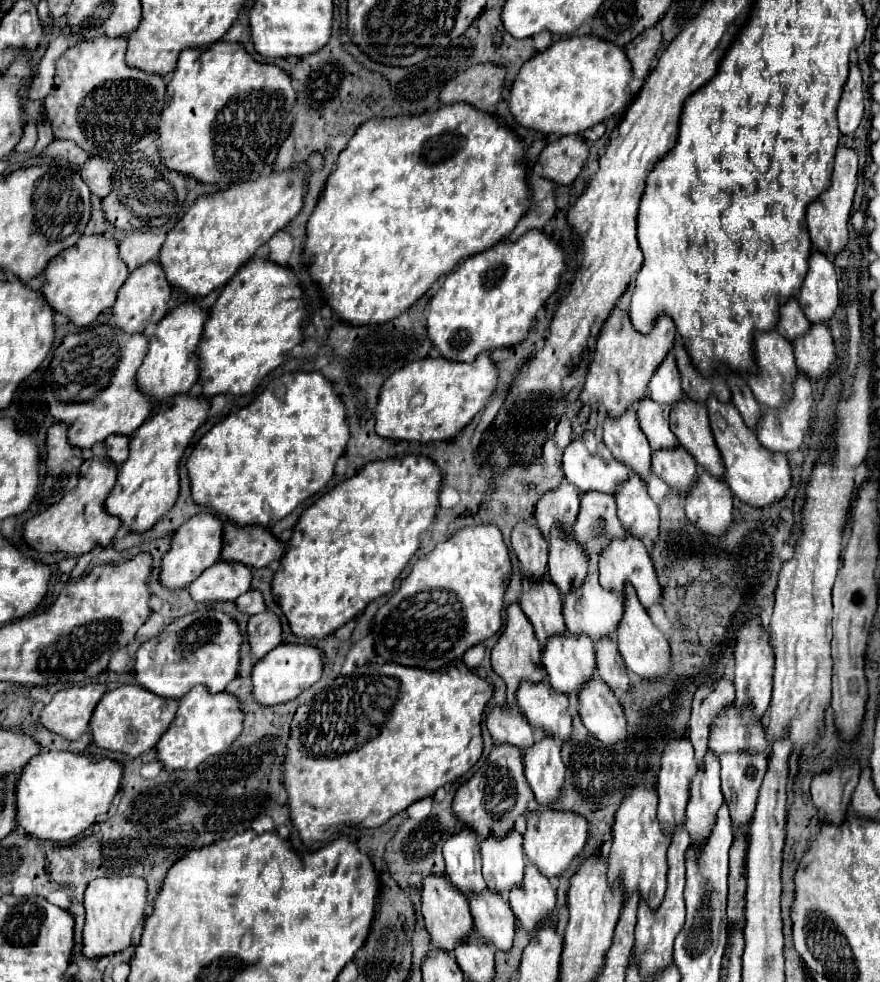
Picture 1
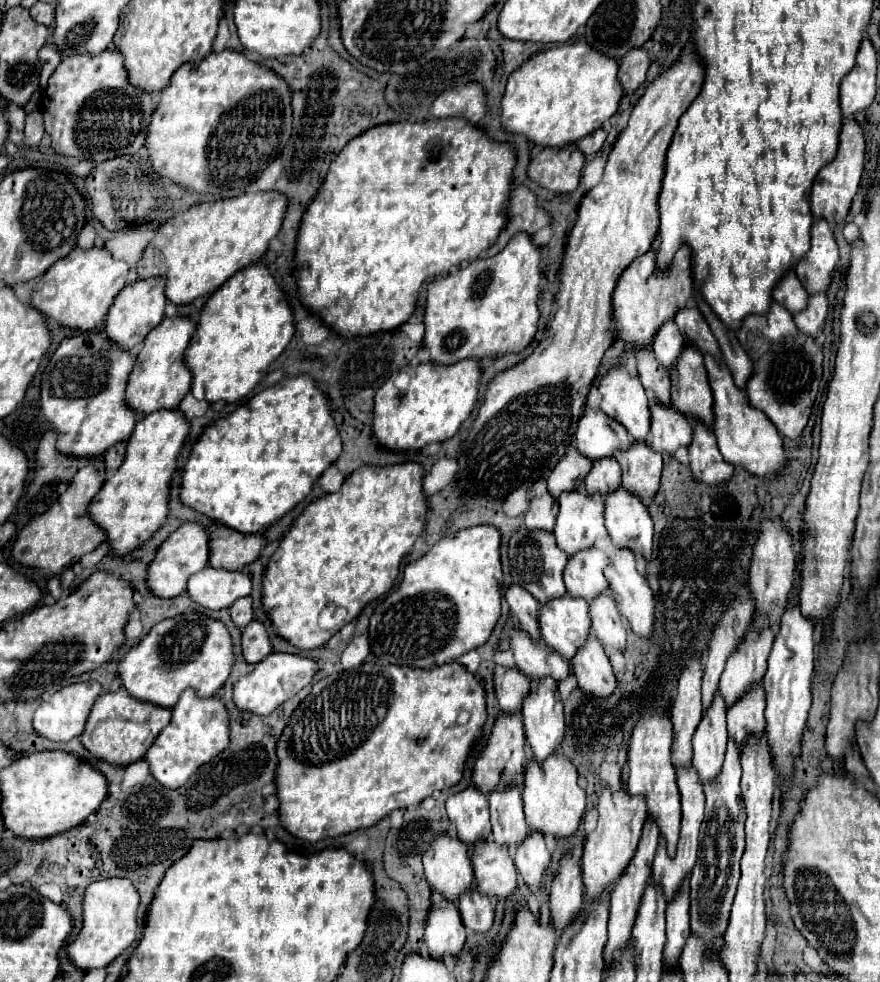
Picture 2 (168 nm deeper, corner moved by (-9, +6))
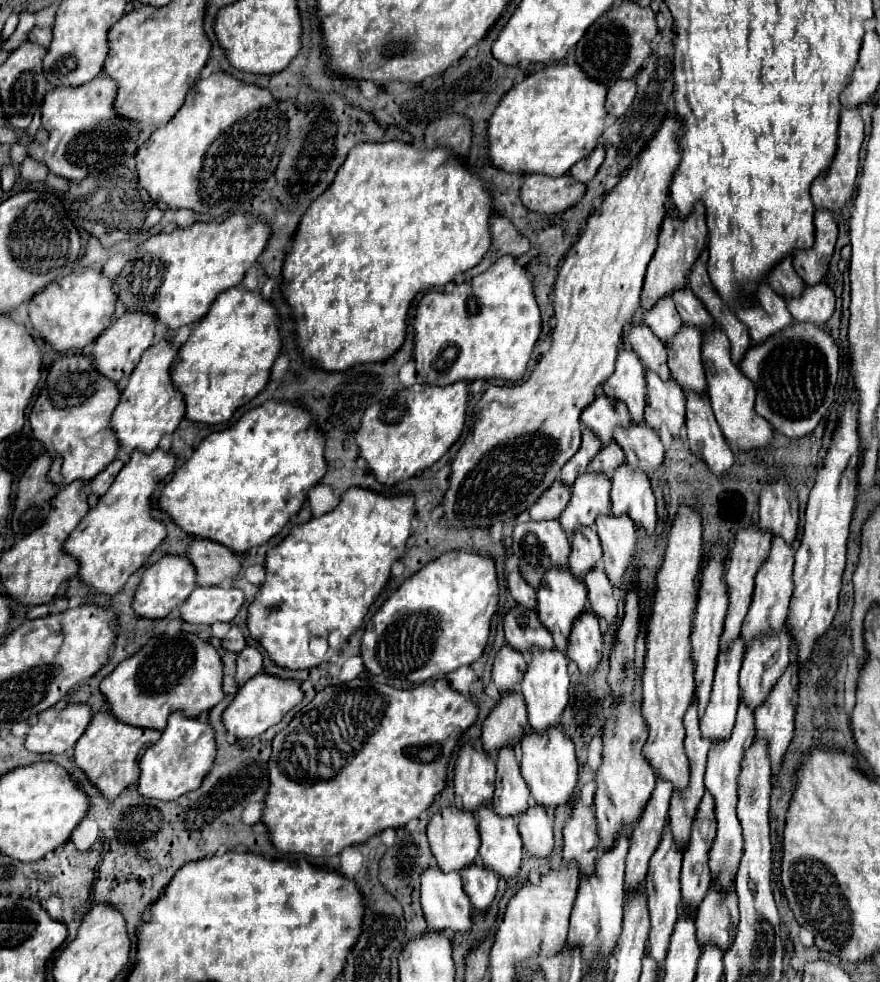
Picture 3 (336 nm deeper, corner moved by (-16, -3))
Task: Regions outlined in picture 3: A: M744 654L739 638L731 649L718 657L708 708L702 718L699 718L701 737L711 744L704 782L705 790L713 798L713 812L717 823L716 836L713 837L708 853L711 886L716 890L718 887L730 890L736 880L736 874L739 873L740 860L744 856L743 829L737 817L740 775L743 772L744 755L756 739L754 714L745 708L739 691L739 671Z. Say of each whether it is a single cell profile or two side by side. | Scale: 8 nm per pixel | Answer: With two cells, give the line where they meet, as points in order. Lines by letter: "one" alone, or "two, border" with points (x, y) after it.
A: two, border (740, 699), (731, 735), (720, 743), (711, 744)

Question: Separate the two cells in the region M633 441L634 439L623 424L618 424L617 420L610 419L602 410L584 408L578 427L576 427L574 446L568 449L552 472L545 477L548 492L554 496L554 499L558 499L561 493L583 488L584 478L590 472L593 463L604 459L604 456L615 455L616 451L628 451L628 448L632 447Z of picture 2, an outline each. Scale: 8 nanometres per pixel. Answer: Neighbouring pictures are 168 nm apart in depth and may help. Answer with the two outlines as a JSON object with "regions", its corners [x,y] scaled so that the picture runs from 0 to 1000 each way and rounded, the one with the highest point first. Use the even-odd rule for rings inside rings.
{"regions":[[[[664,415],[652,444],[655,458],[677,471],[700,459],[714,459],[720,447],[708,432],[693,427],[684,418]]],[[[653,453],[648,455],[627,481],[620,485],[620,493],[625,504],[634,508],[638,502],[663,497],[664,487],[674,476],[673,468],[666,466],[655,458]]]]}

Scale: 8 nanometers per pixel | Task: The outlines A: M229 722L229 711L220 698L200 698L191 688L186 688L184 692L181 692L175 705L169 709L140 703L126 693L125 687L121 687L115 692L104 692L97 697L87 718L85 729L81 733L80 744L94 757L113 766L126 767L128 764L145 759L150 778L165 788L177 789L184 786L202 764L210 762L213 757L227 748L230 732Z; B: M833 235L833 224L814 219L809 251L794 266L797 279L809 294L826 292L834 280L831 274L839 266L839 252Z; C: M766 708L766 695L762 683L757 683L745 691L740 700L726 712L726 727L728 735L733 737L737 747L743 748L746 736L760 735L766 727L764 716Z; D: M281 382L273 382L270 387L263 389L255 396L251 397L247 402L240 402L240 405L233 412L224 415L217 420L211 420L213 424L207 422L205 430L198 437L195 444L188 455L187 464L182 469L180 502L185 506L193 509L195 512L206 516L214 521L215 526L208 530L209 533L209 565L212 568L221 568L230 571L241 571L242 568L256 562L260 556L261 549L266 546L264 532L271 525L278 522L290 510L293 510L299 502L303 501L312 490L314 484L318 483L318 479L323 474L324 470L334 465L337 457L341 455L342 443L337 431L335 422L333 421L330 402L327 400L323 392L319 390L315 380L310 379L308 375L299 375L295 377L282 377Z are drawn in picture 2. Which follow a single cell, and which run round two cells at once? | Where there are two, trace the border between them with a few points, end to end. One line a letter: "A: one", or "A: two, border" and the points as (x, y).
A: two, border (170, 709), (171, 714), (168, 723), (148, 746), (144, 753), (144, 758)
B: one
C: one
D: two, border (215, 524), (227, 525), (243, 533), (263, 533)

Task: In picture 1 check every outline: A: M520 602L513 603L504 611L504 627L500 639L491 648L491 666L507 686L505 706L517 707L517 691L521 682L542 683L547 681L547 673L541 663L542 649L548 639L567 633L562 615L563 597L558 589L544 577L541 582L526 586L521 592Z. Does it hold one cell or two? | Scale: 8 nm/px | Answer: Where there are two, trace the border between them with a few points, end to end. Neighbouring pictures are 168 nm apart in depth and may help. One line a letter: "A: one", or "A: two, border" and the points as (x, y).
A: two, border (519, 603), (521, 610), (533, 628), (541, 649)

